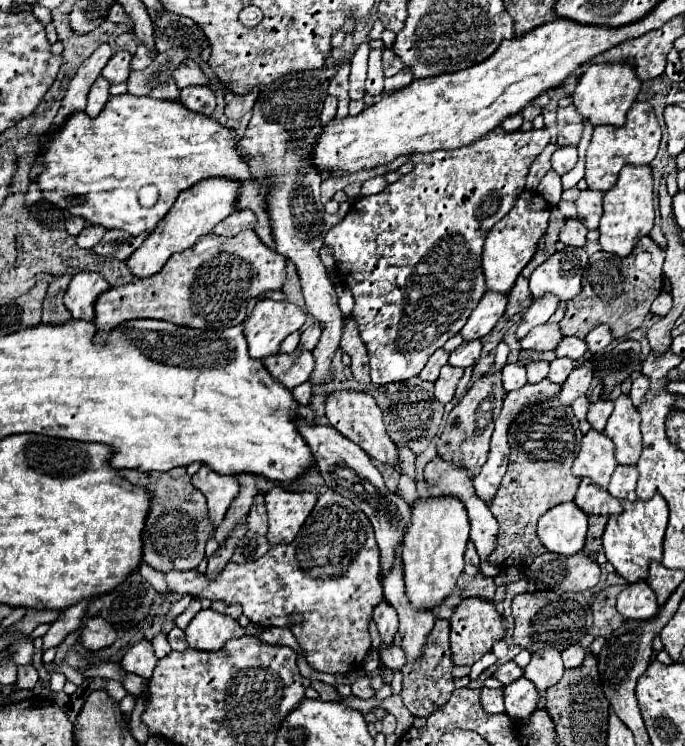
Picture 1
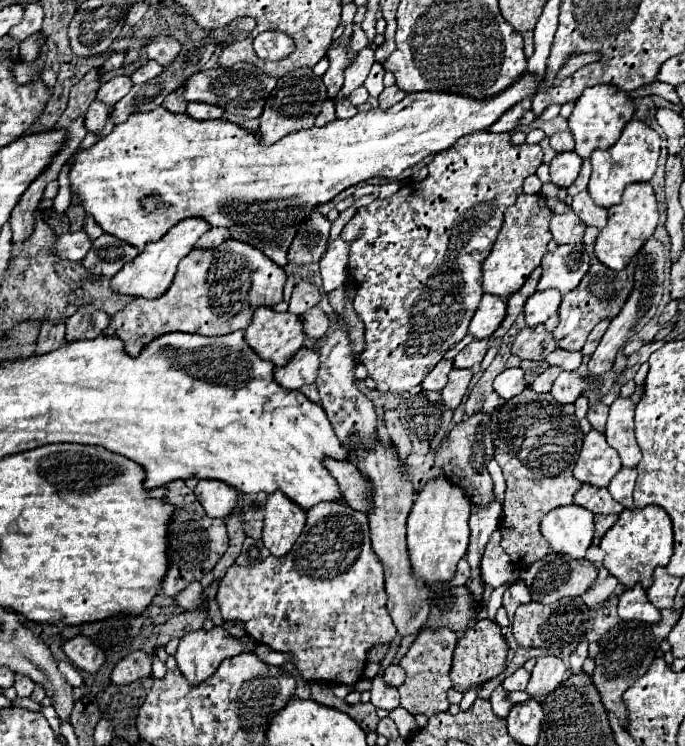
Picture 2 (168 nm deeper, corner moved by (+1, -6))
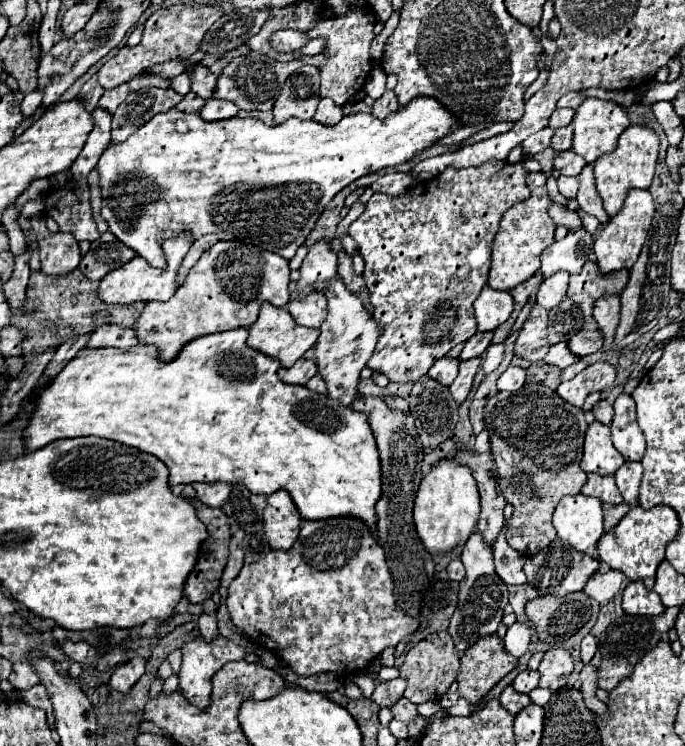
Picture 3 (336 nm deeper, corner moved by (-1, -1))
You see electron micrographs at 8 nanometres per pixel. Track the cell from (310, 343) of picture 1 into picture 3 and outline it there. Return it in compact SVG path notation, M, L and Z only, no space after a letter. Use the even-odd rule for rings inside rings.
M310 293L304 301L292 301L288 311L300 325L318 329L326 317L326 297L322 293Z

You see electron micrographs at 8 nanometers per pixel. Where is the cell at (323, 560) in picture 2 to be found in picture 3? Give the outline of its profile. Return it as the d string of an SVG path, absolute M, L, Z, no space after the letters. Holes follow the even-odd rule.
M334 517L334 519L322 519L322 521L304 519L300 525L300 537L296 539L296 543L288 551L270 551L260 561L246 563L240 569L238 577L228 587L226 607L228 607L232 623L236 627L240 627L252 641L260 643L262 647L266 647L270 651L284 651L284 653L274 653L274 655L278 655L282 661L286 661L292 667L292 671L296 671L300 677L310 677L316 673L338 673L338 675L348 677L348 675L354 675L354 673L360 673L362 669L366 669L386 647L398 645L400 639L404 639L408 633L414 633L418 629L418 621L414 621L412 617L408 617L404 611L400 611L396 607L392 589L394 589L394 585L392 585L392 575L390 575L388 565L386 565L384 549L378 545L376 537L372 535L370 527L364 521L360 521L356 517Z

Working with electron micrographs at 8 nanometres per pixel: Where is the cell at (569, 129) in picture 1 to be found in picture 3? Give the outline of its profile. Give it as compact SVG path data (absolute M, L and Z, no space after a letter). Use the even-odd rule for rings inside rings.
M560 127L556 129L552 137L552 149L556 151L568 151L572 147L572 127Z

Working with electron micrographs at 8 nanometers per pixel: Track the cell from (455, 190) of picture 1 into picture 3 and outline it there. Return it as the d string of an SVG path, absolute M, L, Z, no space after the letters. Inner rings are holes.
M494 159L478 167L446 167L446 171L430 181L416 181L396 199L384 193L374 193L368 199L364 213L350 225L350 237L358 243L358 253L366 263L362 277L374 307L372 317L378 327L382 327L378 345L368 361L372 371L386 375L392 383L416 381L454 345L468 341L476 333L472 303L486 285L490 249L502 215L514 203L530 197L526 177L528 171L524 169L524 161L508 163L506 159Z

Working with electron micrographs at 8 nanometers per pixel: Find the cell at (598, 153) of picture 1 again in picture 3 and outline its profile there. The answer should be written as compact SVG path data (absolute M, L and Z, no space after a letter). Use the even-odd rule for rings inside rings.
M630 125L618 139L618 145L612 153L602 155L596 163L594 163L594 177L596 177L596 189L604 201L604 209L610 217L614 217L622 203L624 203L624 195L628 189L638 187L638 189L648 189L654 177L654 169L656 169L656 161L658 161L658 133L650 127L642 127L642 125Z

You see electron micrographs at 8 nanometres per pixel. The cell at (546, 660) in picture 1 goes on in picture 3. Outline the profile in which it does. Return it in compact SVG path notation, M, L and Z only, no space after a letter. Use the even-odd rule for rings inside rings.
M560 647L548 649L538 667L538 673L540 673L538 687L556 691L568 683L568 677L572 671L574 671L574 661L566 649L560 649Z

